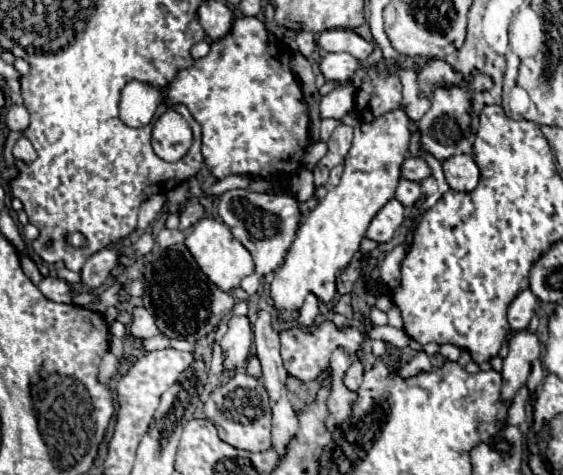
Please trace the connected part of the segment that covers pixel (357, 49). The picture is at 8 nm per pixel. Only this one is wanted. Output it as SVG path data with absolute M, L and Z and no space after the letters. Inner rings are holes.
M331 29L331 31L323 31L319 35L319 41L317 43L325 51L345 51L345 53L357 57L357 59L365 59L373 51L373 45L367 43L365 39L361 39L351 29Z

